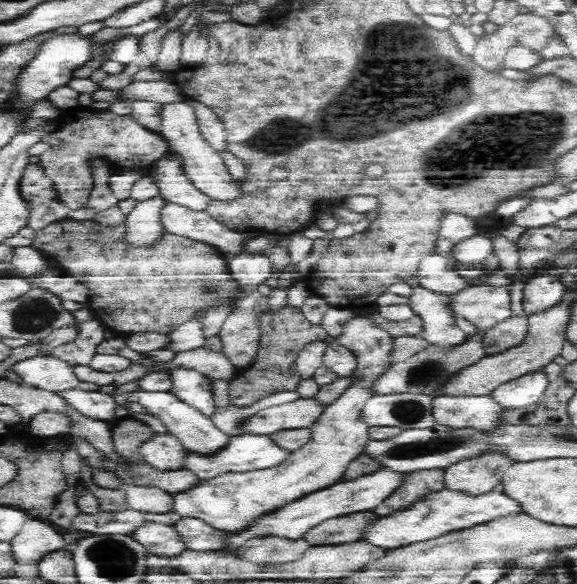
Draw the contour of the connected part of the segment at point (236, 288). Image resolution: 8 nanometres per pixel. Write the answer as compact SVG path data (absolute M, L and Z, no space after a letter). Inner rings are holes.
M57 220L33 231L31 246L38 249L54 263L62 265L69 274L74 275L87 289L89 299L87 306L93 317L114 336L129 336L133 333L169 334L183 327L188 321L201 323L205 313L215 305L231 305L233 310L240 306L245 287L233 279L230 260L216 245L191 239L183 235L175 235L161 229L161 235L151 243L131 243L126 241L128 227L126 221L122 225L102 225L95 220ZM93 269L93 275L85 275Z

